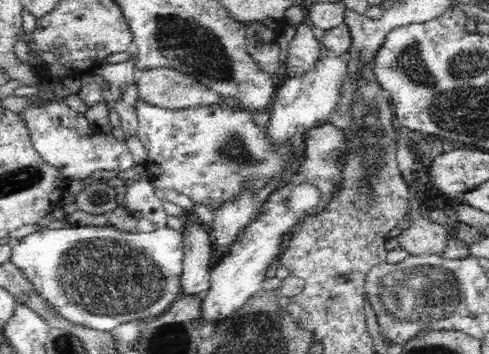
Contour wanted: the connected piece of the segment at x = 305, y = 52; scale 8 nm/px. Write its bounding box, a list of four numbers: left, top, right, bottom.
[283,21,322,78]

